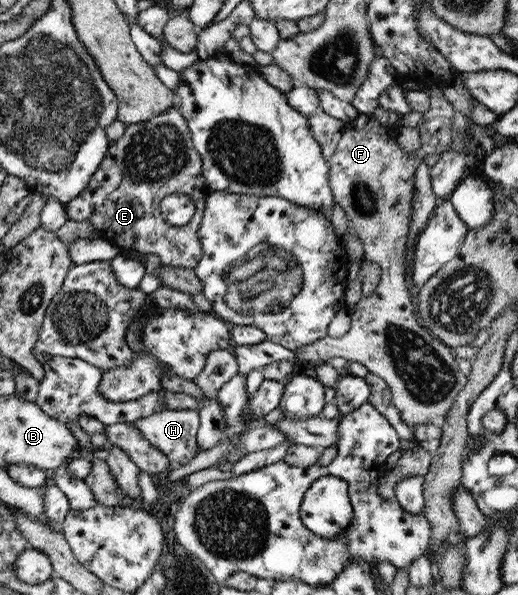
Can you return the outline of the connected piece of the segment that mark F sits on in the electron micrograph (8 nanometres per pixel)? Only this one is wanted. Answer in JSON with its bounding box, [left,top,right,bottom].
[294,113,467,433]

